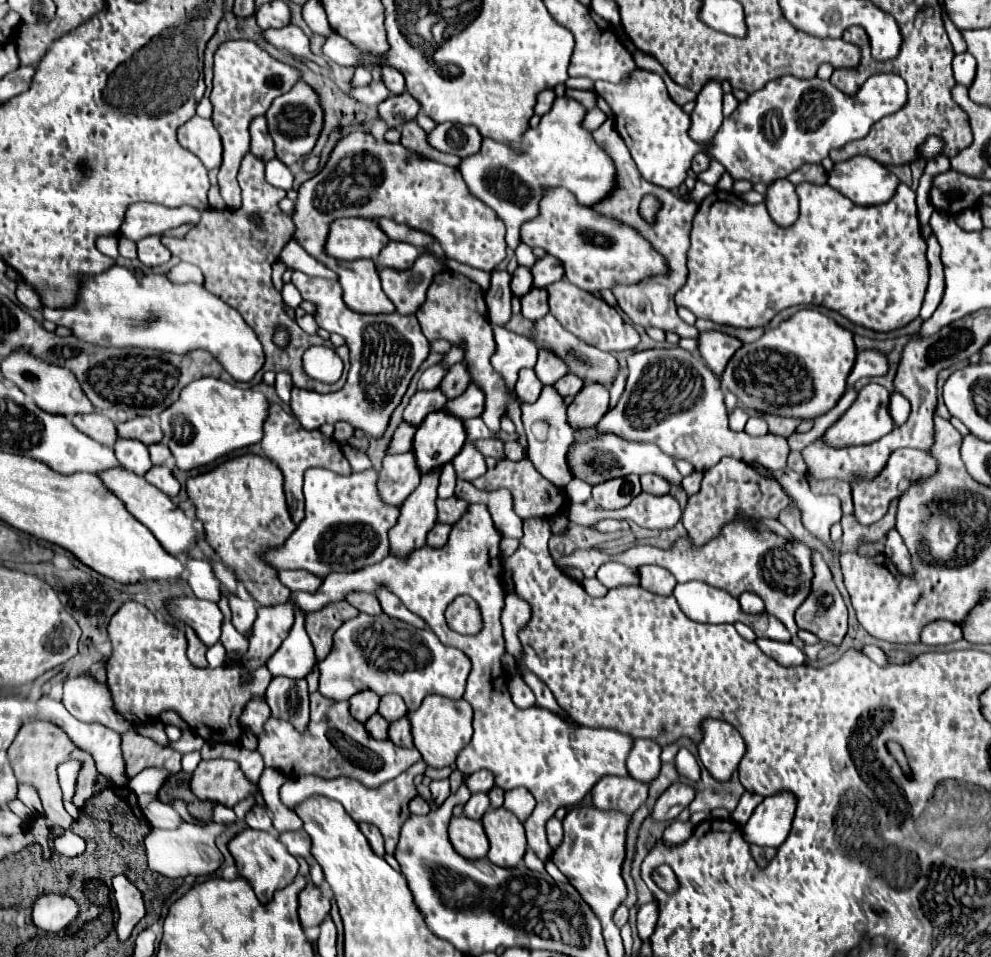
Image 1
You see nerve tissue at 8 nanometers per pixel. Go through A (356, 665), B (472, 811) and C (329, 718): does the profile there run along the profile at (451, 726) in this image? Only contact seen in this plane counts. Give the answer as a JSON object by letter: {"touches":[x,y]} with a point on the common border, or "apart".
{"A":{"touches":[434,694]},"B":"apart","C":{"touches":[419,752]}}

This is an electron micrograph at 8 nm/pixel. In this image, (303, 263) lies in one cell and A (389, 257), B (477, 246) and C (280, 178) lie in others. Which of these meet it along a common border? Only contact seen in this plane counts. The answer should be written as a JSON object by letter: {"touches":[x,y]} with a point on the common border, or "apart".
{"A":"apart","B":{"touches":[316,257]},"C":"apart"}

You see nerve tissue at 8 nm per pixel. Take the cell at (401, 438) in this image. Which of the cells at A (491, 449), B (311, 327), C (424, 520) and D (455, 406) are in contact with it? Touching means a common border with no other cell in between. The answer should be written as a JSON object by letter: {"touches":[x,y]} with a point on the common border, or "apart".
{"A":"apart","B":"apart","C":"apart","D":"apart"}

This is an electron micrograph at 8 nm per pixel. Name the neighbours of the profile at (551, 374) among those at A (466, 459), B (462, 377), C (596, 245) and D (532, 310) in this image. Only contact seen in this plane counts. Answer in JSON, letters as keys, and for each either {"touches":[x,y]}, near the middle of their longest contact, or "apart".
{"A":"apart","B":"apart","C":"apart","D":"apart"}

